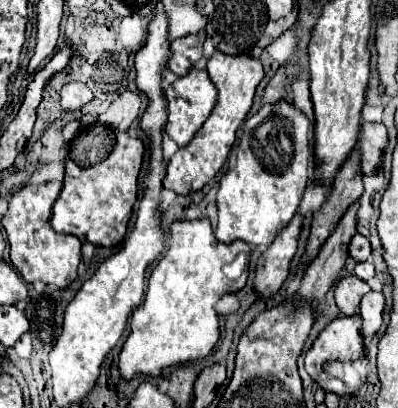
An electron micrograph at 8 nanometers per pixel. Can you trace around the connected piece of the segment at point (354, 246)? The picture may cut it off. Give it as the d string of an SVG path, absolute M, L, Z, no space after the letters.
M355 235L349 243L349 255L355 259L355 261L367 261L371 257L371 243L367 237L363 235Z

